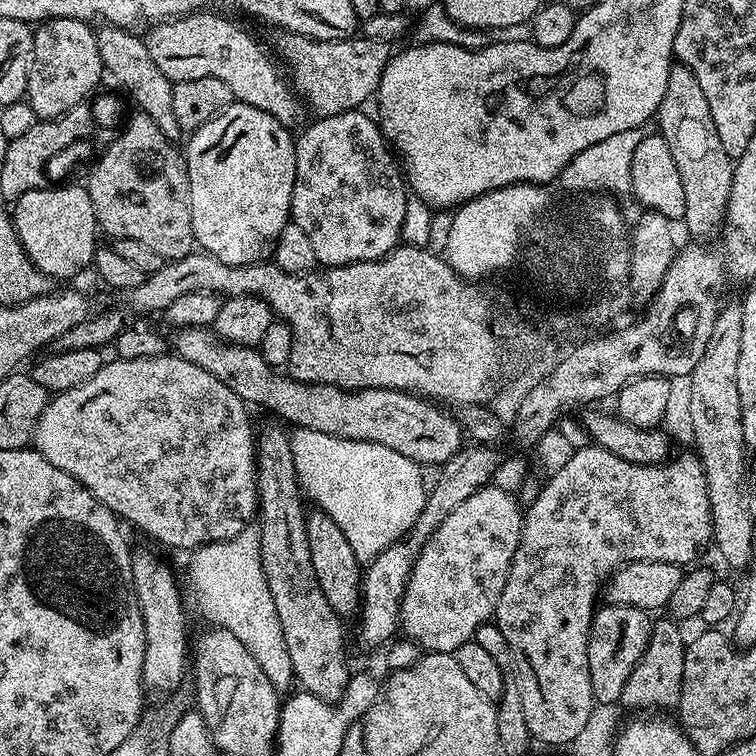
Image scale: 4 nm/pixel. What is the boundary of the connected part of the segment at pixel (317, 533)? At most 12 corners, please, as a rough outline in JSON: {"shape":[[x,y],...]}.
{"shape":[[328,514],[305,515],[310,562],[337,616],[355,617],[362,561]]}

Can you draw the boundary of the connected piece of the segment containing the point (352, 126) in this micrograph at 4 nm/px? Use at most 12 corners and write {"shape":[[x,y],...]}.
{"shape":[[364,110],[296,141],[291,223],[317,265],[401,243],[410,189]]}

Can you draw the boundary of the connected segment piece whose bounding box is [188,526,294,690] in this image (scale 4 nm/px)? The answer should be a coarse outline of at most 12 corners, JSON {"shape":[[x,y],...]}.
{"shape":[[260,533],[191,553],[192,596],[277,690],[290,650],[266,586]]}

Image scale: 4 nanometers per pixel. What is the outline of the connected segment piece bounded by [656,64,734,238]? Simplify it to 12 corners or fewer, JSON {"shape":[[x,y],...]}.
{"shape":[[673,65],[656,115],[686,193],[683,227],[715,237],[734,160],[693,72]]}

